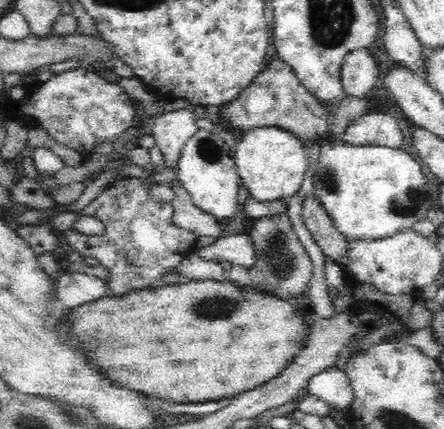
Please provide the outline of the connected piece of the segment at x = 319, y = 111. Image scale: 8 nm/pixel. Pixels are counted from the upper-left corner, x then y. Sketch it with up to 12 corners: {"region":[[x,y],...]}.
{"region":[[277,58],[221,124],[245,132],[278,126],[304,142],[342,142],[365,98],[330,109]]}

